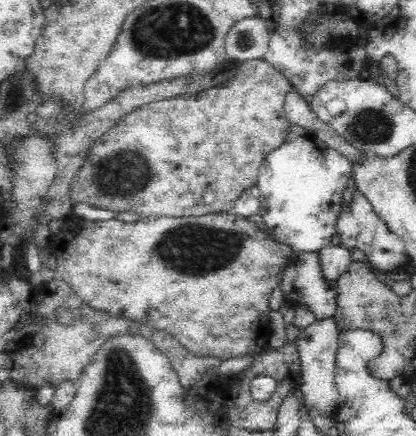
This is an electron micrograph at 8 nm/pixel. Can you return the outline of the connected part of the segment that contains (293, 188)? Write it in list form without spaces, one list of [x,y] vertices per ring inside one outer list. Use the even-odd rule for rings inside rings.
[[[290,126],[286,142],[271,150],[259,168],[257,187],[260,191],[261,208],[259,211],[268,228],[274,232],[279,243],[288,245],[294,252],[319,252],[330,246],[338,215],[344,210],[343,195],[352,174],[351,162],[337,150],[328,148],[313,131],[300,126]]]

